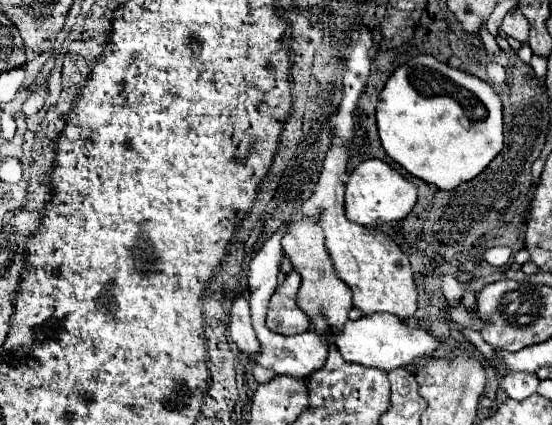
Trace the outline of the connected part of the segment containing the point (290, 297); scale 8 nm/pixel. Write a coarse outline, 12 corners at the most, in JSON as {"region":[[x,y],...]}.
{"region":[[289,272],[269,300],[267,326],[303,334],[311,320],[295,304],[301,276]]}

